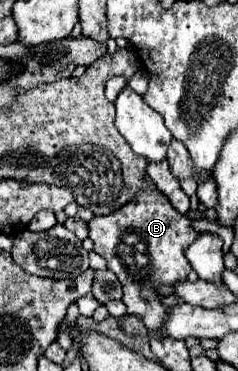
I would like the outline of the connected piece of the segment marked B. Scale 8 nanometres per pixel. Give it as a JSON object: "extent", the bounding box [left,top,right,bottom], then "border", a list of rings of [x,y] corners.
{"extent":[90,183,198,329],"border":[[[154,183],[148,189],[142,189],[134,201],[128,201],[122,209],[94,217],[90,223],[90,239],[94,241],[94,251],[102,255],[108,263],[108,269],[116,273],[118,281],[122,283],[124,297],[122,301],[128,307],[128,313],[140,315],[148,329],[160,329],[162,317],[166,309],[156,295],[156,287],[166,283],[174,283],[186,279],[190,273],[190,263],[184,255],[186,247],[198,239],[198,231],[192,227],[192,221],[178,213],[168,199],[156,191]]]}

